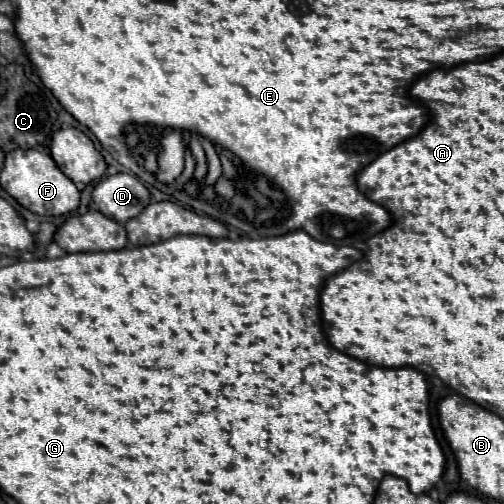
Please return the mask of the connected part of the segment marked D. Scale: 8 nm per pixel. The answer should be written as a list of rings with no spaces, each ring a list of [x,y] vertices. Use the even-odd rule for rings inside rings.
[[[116,173],[100,179],[92,189],[92,201],[106,217],[126,223],[150,203],[148,189],[130,173]]]

